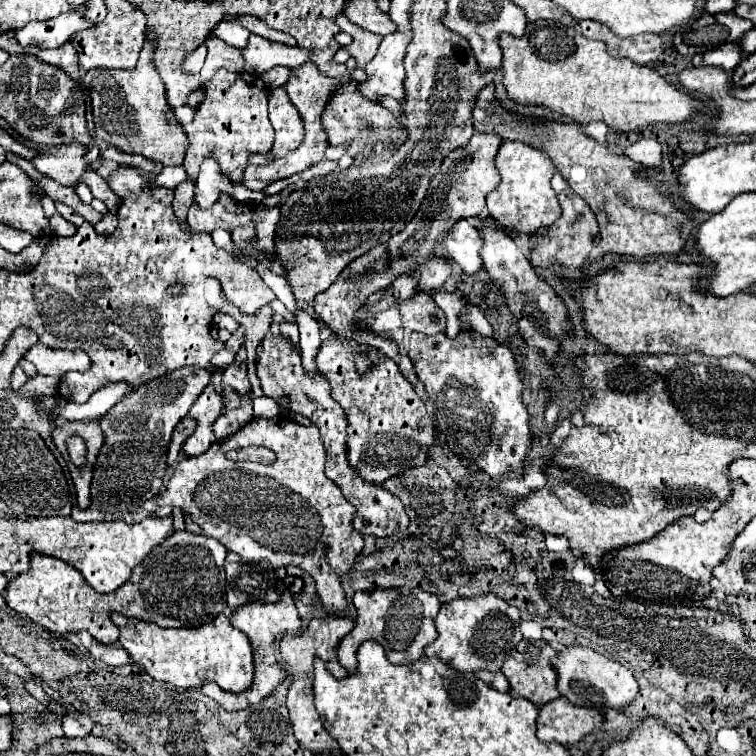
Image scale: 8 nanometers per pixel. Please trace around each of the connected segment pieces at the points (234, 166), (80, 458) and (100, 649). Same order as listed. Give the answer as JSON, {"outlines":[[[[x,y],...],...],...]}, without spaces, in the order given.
{"outlines":[[[[217,70],[217,74],[205,82],[207,98],[197,108],[195,118],[183,130],[189,138],[189,148],[185,154],[183,168],[187,180],[195,180],[199,166],[205,158],[213,158],[229,182],[239,184],[243,180],[243,170],[249,164],[251,154],[267,154],[273,148],[273,126],[267,118],[267,96],[269,88],[259,76],[247,72]]],[[[71,436],[67,438],[67,450],[69,450],[69,456],[71,456],[71,462],[77,466],[77,468],[83,468],[85,466],[85,454],[87,454],[87,446],[85,446],[85,440],[79,438],[79,436]]],[[[93,640],[89,652],[91,652],[97,660],[101,660],[101,662],[105,662],[105,664],[109,664],[109,666],[121,666],[121,664],[129,664],[129,662],[131,662],[129,654],[127,654],[119,644],[105,646],[105,644]]]]}

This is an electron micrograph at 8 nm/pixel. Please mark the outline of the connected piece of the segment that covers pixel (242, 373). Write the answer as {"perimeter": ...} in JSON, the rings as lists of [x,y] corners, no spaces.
{"perimeter":[[[229,364],[229,366],[223,370],[223,384],[235,388],[235,390],[241,392],[243,396],[249,396],[251,384],[249,384],[249,380],[247,380],[247,370],[245,370],[245,366],[237,368],[235,364]]]}

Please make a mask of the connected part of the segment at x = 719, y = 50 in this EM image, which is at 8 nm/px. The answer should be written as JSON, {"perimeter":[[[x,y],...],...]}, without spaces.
{"perimeter":[[[721,44],[713,50],[707,50],[701,60],[699,56],[693,56],[693,66],[699,68],[699,66],[717,66],[717,68],[723,68],[725,72],[733,72],[739,62],[743,58],[743,52],[737,44]]]}

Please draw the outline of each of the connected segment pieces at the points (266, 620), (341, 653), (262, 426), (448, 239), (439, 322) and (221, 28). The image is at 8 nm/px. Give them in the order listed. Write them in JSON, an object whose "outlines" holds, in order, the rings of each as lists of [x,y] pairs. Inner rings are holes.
{"outlines":[[[[285,592],[277,602],[273,604],[261,604],[261,602],[251,602],[251,604],[243,604],[235,610],[231,610],[229,614],[229,622],[247,634],[251,648],[253,648],[253,664],[255,664],[255,674],[253,674],[253,684],[245,694],[229,694],[225,690],[221,690],[215,682],[207,682],[205,686],[199,686],[199,690],[217,700],[225,710],[241,710],[241,708],[249,708],[257,702],[261,702],[265,696],[269,696],[277,684],[281,684],[285,680],[285,672],[283,668],[279,668],[277,664],[277,656],[275,656],[275,638],[279,634],[295,634],[297,630],[301,630],[301,618],[299,612],[295,608],[293,596],[289,592]]],[[[391,588],[391,590],[371,590],[371,592],[355,592],[353,604],[357,608],[355,628],[341,640],[337,656],[341,666],[347,668],[349,674],[355,672],[357,666],[357,648],[365,640],[377,640],[387,650],[387,660],[393,664],[411,664],[413,660],[423,656],[427,644],[437,638],[437,630],[433,618],[437,616],[441,602],[435,594],[423,590],[405,590],[405,588]]],[[[285,414],[277,418],[253,418],[245,424],[237,434],[217,440],[211,444],[207,452],[195,458],[185,458],[175,466],[173,476],[163,494],[157,496],[155,506],[143,506],[147,512],[153,512],[159,506],[173,506],[181,512],[189,514],[195,524],[205,530],[205,536],[219,540],[227,550],[239,554],[245,562],[265,560],[275,568],[283,568],[289,564],[301,566],[307,574],[317,582],[317,594],[323,606],[329,612],[341,612],[347,602],[339,582],[339,574],[335,566],[350,566],[356,561],[363,549],[363,538],[353,528],[355,506],[351,506],[339,486],[325,476],[325,446],[321,442],[317,426],[301,426],[287,418]],[[243,446],[263,446],[277,454],[275,464],[245,464],[245,462],[229,462],[225,452],[243,448]]],[[[467,220],[455,222],[443,238],[447,258],[457,262],[467,274],[475,274],[479,268],[483,268],[483,262],[479,258],[481,246],[483,246],[481,234],[477,234],[477,228],[471,226]]],[[[417,292],[407,300],[397,300],[397,304],[405,328],[429,336],[445,330],[445,314],[437,308],[429,294]]],[[[223,20],[217,24],[215,28],[215,34],[225,40],[227,44],[233,44],[237,48],[245,48],[247,44],[247,38],[249,38],[249,30],[245,30],[241,24],[237,22],[229,22],[229,20]]]]}

